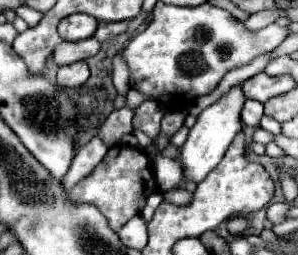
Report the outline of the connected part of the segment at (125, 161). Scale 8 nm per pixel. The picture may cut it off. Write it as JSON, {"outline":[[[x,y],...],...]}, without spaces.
{"outline":[[[117,144],[109,148],[107,156],[95,166],[95,170],[87,178],[77,182],[77,186],[69,192],[69,196],[75,202],[95,204],[109,220],[111,230],[119,230],[129,218],[133,218],[133,214],[141,214],[147,194],[155,190],[155,180],[151,174],[153,174],[151,160],[143,150],[125,146],[125,144]]]}

